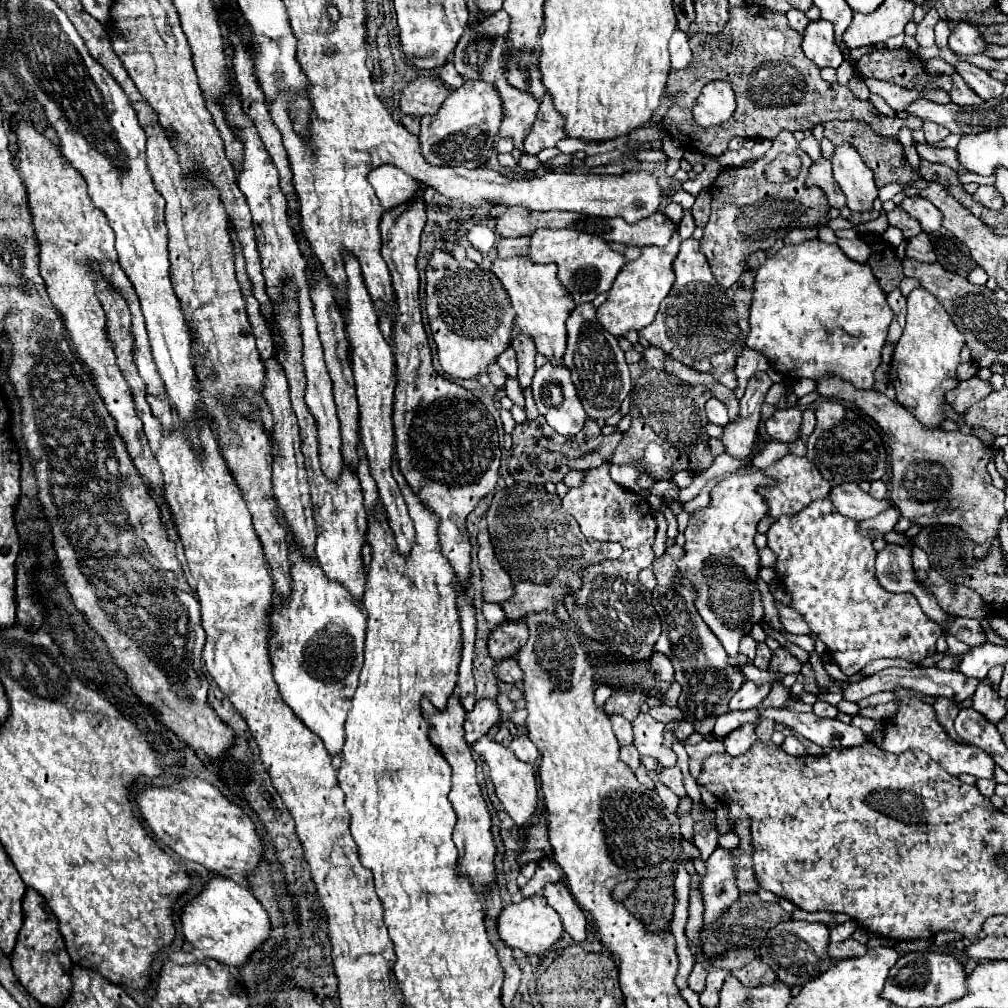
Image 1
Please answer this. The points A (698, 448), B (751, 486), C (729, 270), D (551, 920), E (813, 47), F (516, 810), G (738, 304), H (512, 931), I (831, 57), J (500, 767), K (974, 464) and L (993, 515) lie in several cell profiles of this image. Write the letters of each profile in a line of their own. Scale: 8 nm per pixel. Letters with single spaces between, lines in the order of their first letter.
A
B
C
D H
E I
F J
G
K L

